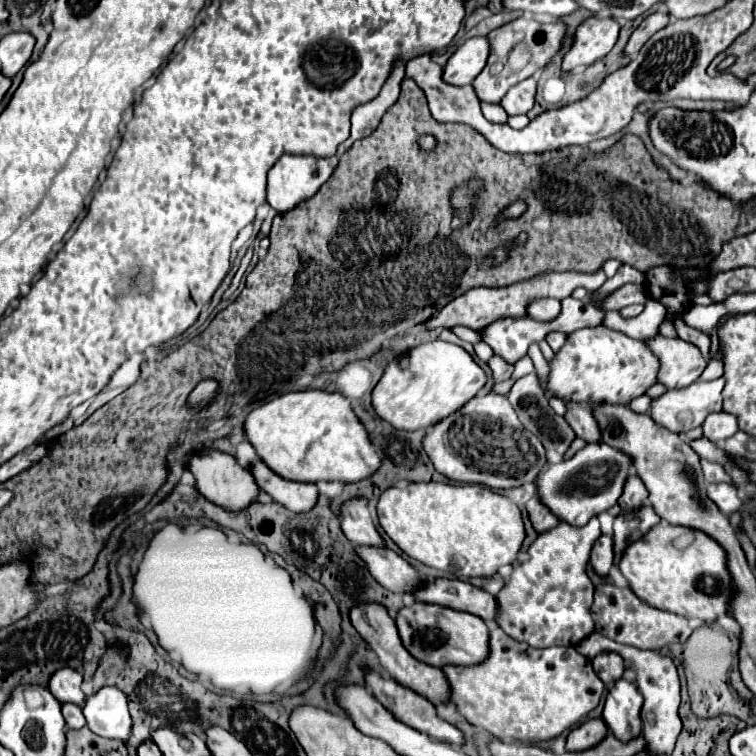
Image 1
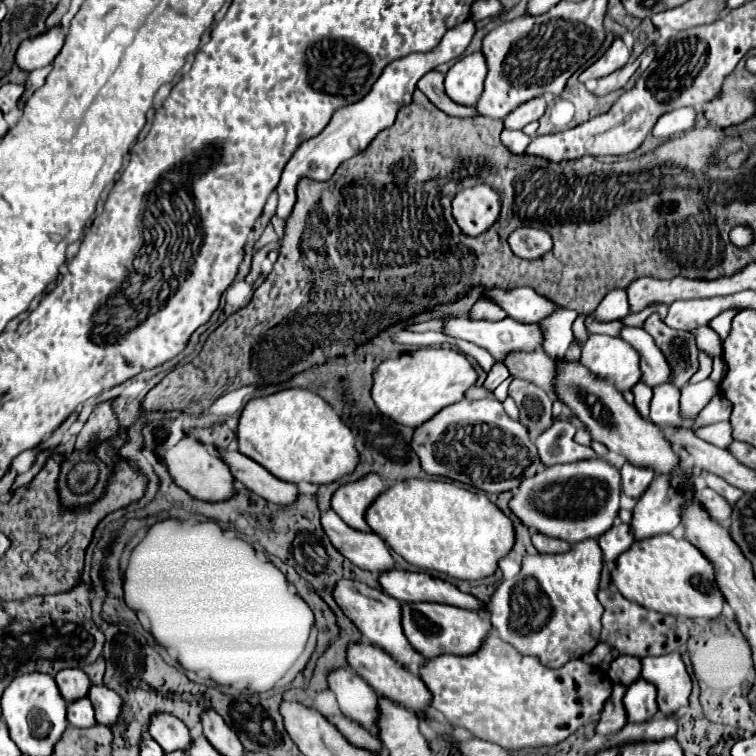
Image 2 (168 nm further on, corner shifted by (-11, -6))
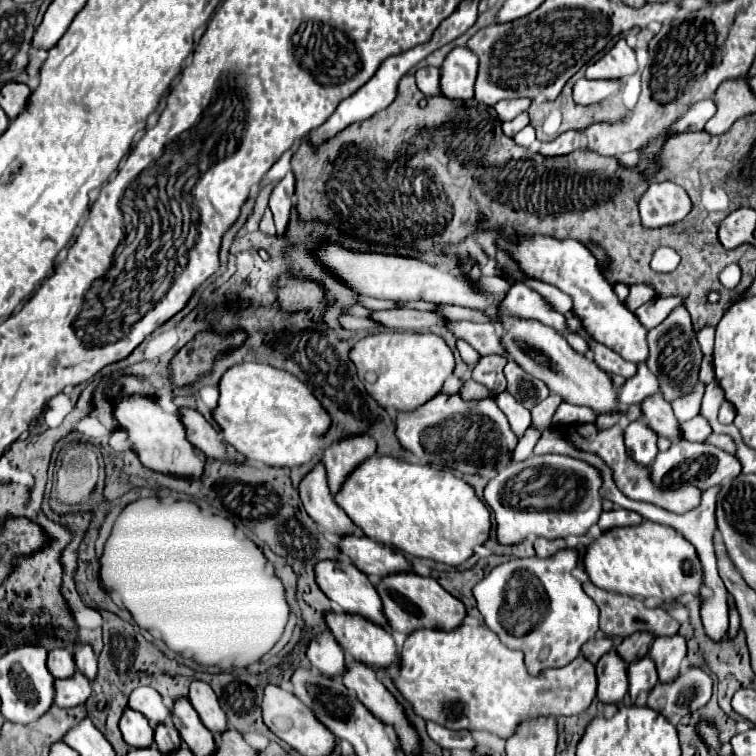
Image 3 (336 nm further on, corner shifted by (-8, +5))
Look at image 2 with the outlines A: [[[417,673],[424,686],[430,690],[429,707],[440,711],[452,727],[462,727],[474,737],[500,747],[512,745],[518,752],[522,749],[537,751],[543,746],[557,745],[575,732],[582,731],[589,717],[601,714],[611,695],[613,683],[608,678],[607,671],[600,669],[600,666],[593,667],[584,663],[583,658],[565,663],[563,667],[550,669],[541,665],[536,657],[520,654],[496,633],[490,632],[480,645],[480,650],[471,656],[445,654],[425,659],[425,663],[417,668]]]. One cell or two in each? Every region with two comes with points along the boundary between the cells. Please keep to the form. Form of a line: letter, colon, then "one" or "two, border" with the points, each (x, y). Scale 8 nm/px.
A: one

